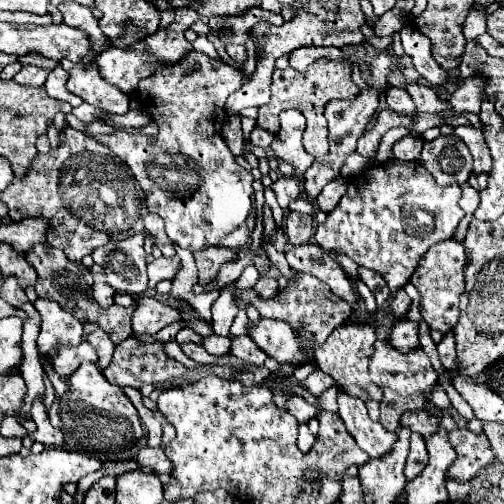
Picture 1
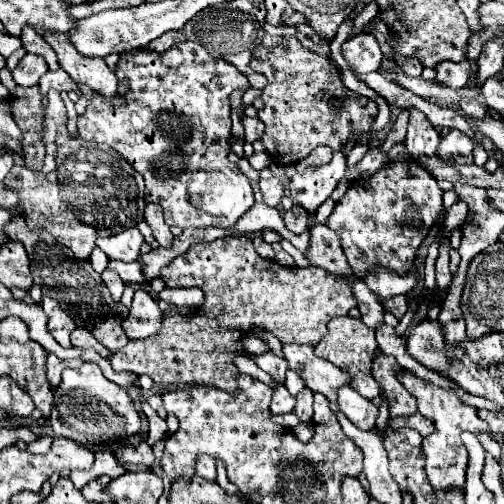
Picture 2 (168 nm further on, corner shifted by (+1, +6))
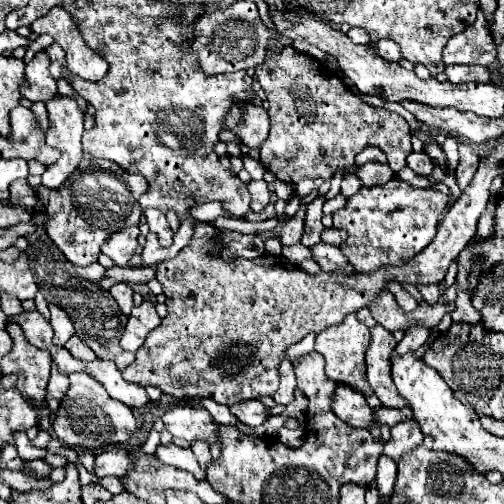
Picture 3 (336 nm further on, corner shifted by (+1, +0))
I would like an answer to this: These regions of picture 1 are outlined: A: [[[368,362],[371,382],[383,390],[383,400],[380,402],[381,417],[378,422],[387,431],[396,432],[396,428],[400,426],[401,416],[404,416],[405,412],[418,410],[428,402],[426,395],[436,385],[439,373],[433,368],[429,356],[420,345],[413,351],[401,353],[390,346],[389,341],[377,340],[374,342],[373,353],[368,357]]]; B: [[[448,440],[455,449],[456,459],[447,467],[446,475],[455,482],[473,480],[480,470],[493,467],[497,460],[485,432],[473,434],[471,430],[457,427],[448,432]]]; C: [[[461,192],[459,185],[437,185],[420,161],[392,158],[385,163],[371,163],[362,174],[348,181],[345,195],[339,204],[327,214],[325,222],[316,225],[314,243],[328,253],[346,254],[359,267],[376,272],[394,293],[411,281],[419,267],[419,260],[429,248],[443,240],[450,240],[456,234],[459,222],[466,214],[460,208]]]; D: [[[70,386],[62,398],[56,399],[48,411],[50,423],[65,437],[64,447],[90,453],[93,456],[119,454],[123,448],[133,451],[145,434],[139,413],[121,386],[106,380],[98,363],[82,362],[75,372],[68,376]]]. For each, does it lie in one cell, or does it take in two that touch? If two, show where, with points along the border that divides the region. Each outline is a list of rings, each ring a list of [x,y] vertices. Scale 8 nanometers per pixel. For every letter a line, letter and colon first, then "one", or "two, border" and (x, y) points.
A: one
B: one
C: one
D: one

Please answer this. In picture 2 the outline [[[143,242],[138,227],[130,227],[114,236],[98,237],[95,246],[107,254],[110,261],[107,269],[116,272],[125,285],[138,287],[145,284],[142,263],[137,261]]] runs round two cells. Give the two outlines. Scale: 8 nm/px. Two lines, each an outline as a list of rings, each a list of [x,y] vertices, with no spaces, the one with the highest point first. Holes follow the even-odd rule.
[[[130,227],[114,236],[98,237],[95,246],[107,254],[109,260],[121,260],[124,263],[137,261],[141,255],[140,247],[144,241],[138,227]]]
[[[109,260],[107,269],[116,272],[125,285],[142,286],[145,284],[145,278],[142,275],[142,263],[139,261],[124,263],[121,260]]]

